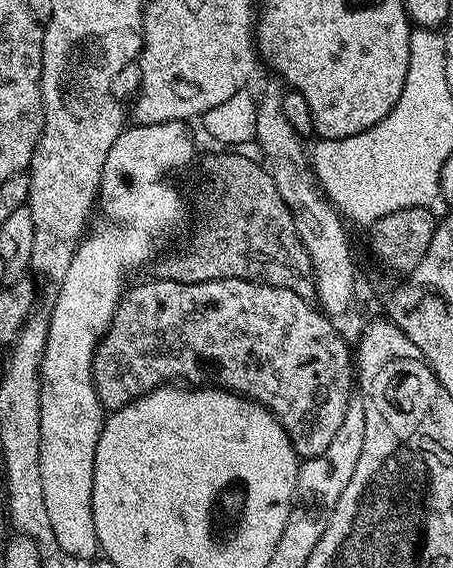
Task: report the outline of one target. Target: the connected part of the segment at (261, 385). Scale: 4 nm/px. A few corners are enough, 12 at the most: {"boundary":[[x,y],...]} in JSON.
{"boundary":[[127,287],[94,352],[107,413],[175,382],[263,404],[302,460],[351,345],[292,290]]}

